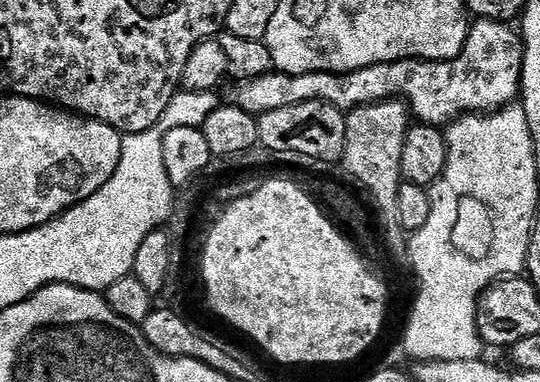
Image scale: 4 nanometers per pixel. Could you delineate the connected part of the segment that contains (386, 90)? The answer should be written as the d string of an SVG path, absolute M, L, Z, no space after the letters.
M503 21L471 22L468 41L464 50L449 61L391 61L378 63L374 67L362 67L353 73L311 73L310 75L290 75L271 72L249 81L233 84L226 97L227 104L237 105L242 111L259 115L266 111L278 111L278 107L290 107L307 101L326 101L335 109L351 111L362 105L373 105L375 101L403 99L417 122L437 127L447 127L465 115L494 113L513 104L520 97L520 80L524 62L524 42L521 34L512 30L511 24Z

